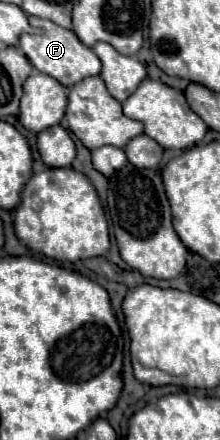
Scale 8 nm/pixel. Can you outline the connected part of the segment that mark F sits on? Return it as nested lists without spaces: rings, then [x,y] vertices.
[[[28,16],[28,22],[30,22],[30,26],[36,32],[20,36],[20,44],[18,46],[20,46],[20,50],[26,54],[26,58],[32,62],[32,66],[38,72],[56,78],[66,88],[72,88],[82,78],[100,74],[100,60],[98,60],[98,56],[92,52],[92,48],[82,44],[72,30],[62,28],[62,26],[54,24],[54,22],[38,18],[38,16]]]

